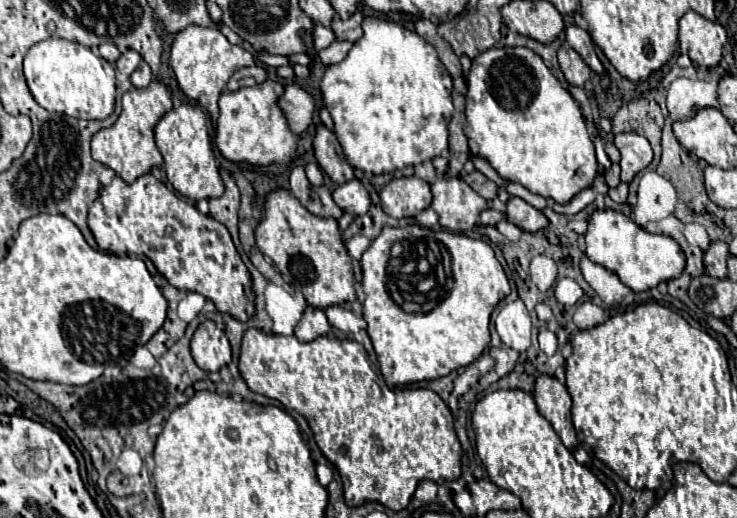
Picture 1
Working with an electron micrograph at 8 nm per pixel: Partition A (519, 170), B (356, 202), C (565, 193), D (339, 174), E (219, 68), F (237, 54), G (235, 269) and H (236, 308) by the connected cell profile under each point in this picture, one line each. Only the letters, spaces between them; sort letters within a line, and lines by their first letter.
A C
B
D
E F
G H

